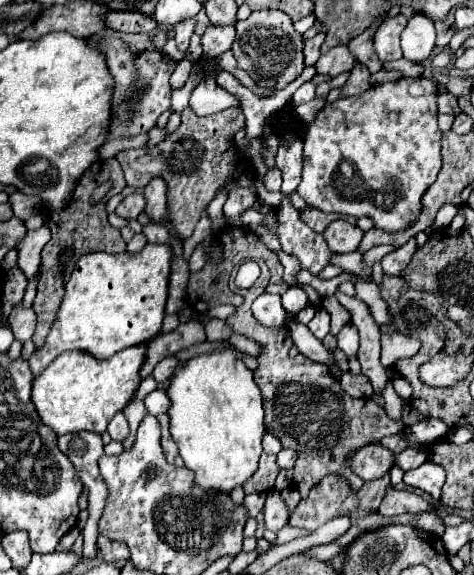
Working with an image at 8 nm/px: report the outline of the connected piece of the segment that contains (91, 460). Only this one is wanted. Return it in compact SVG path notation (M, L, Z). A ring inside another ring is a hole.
M79 431L79 433L67 433L67 435L61 435L59 437L59 449L73 461L83 485L89 489L89 519L87 519L87 525L83 527L83 537L85 537L85 545L83 545L83 559L91 559L97 555L97 537L99 537L99 517L105 509L105 499L109 495L109 487L107 483L103 481L97 465L97 459L103 455L103 441L101 441L101 435L97 433L89 433L89 431Z

